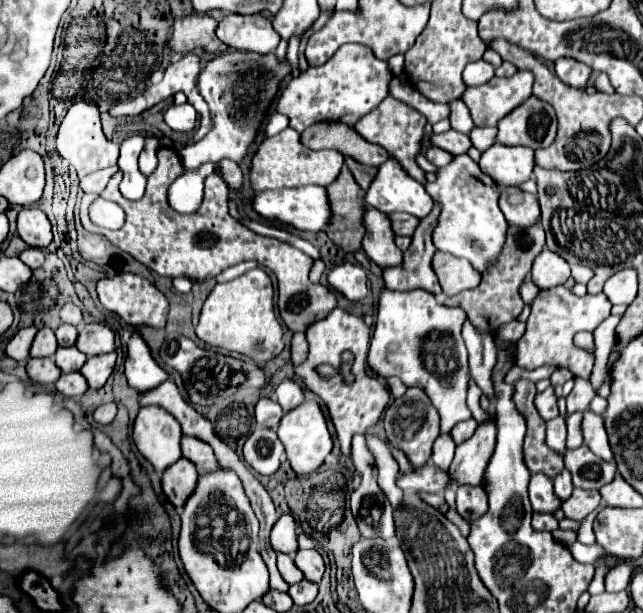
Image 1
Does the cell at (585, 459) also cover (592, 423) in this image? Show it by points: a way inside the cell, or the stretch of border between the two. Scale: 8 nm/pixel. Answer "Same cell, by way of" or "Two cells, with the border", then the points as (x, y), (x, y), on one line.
Two cells, with the border (584, 444), (588, 445), (588, 447), (592, 450), (592, 453), (595, 453), (598, 457), (601, 457), (602, 459), (604, 459), (604, 461), (614, 461)

